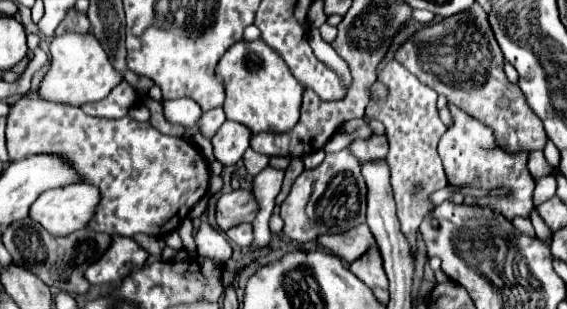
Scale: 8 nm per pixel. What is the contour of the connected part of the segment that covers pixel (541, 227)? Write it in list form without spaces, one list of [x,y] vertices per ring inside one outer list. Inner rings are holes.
[[[533,210],[533,212],[531,212],[531,222],[533,222],[533,228],[535,228],[535,232],[537,232],[537,236],[539,236],[539,238],[547,238],[547,236],[549,236],[547,224],[541,220],[541,216],[539,216],[539,212],[537,212],[537,210]]]

